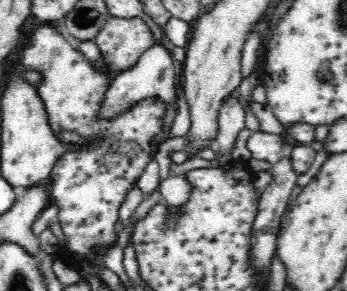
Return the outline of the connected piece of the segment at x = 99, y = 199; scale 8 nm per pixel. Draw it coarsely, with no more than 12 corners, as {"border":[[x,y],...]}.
{"border":[[50,24],[17,53],[59,142],[48,179],[73,269],[117,242],[160,144],[158,96],[112,118],[115,74]]}

